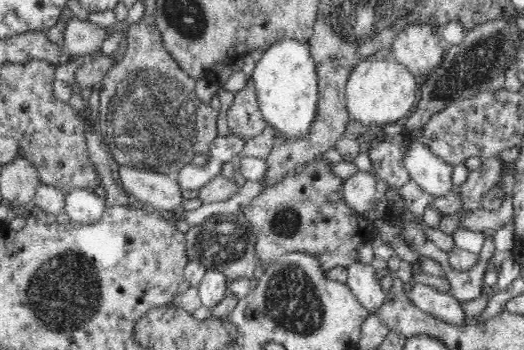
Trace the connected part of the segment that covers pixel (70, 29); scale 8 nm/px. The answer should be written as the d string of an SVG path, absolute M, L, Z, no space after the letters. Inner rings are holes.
M78 18L67 21L63 31L67 55L90 58L98 54L103 41L113 32L110 28Z

